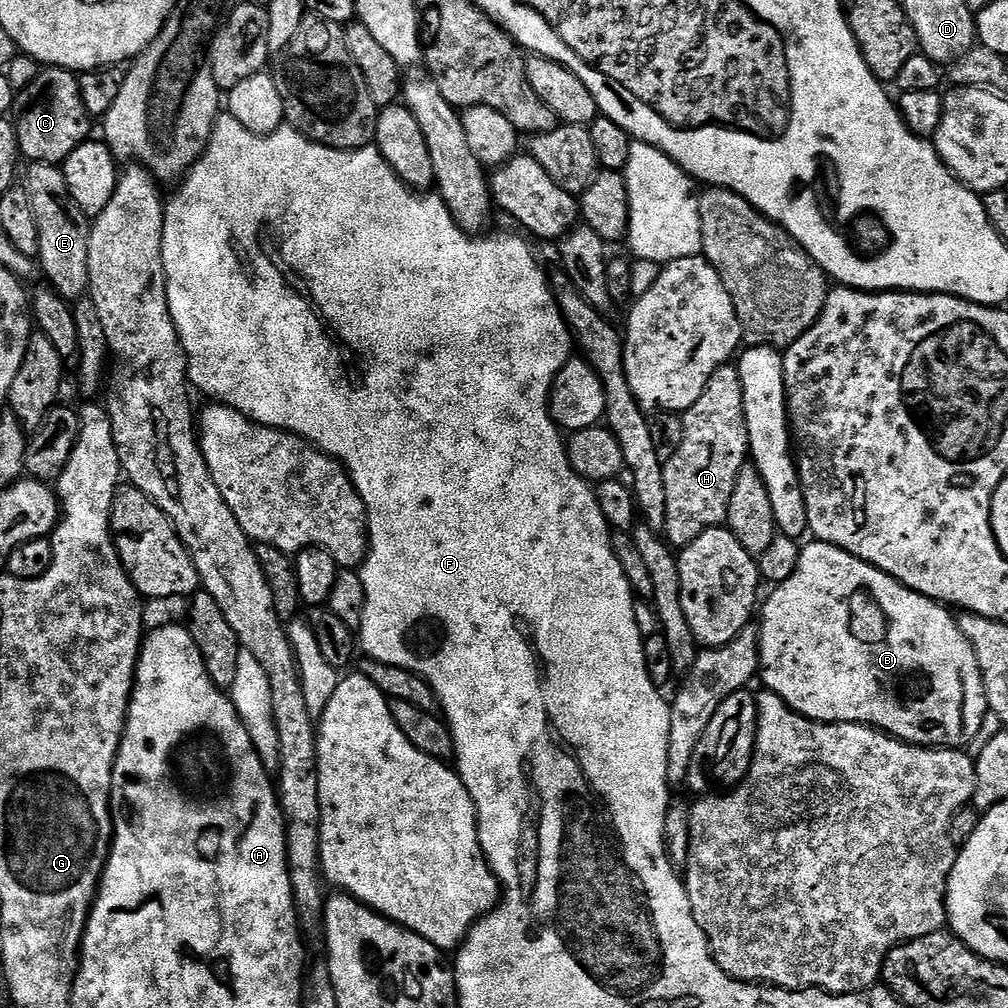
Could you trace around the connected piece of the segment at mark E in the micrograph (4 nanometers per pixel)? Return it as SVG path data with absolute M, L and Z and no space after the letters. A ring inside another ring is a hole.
M29 163L28 197L34 210L34 218L38 222L38 238L40 254L38 268L43 279L65 301L76 302L80 295L88 292L88 259L90 258L90 227L89 217L74 202L70 190L66 186L63 171L54 164Z

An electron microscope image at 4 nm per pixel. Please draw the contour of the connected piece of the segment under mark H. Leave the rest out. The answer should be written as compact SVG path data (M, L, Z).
M735 363L723 364L706 382L702 398L683 413L682 446L664 461L666 522L662 532L673 549L684 548L707 528L719 528L727 521L734 482L749 459L748 427L742 402L742 378Z

